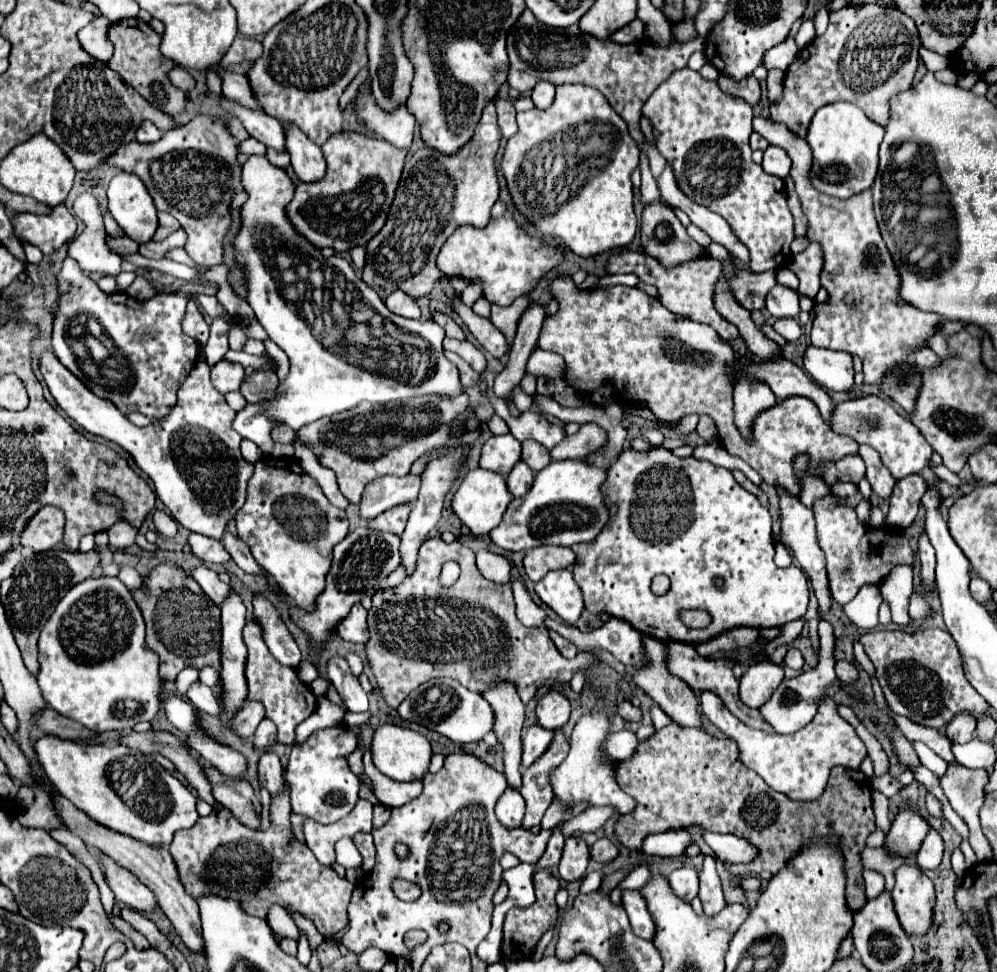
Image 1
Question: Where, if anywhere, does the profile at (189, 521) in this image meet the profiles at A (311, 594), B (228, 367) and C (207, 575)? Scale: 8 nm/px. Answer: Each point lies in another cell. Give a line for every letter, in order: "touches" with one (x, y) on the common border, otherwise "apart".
A: touches (245, 491)
B: touches (212, 383)
C: apart

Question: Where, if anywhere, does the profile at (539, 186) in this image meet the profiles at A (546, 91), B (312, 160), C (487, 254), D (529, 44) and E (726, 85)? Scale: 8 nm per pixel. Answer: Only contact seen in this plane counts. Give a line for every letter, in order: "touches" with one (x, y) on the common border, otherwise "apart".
A: touches (550, 104)
B: apart
C: touches (557, 242)
D: touches (610, 105)
E: apart

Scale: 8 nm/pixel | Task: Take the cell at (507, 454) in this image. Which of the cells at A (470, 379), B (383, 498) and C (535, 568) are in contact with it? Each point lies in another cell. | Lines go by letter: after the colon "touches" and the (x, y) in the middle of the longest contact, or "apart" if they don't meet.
A: apart
B: apart
C: apart

